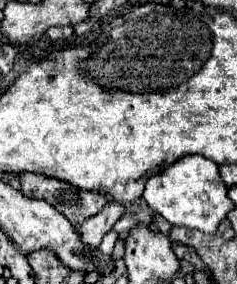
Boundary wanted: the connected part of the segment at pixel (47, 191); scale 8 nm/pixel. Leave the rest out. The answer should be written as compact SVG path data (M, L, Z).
M21 174L19 180L27 198L49 202L57 212L65 214L75 224L81 224L87 218L95 216L107 204L107 198L99 192L79 190L71 184L41 174Z

